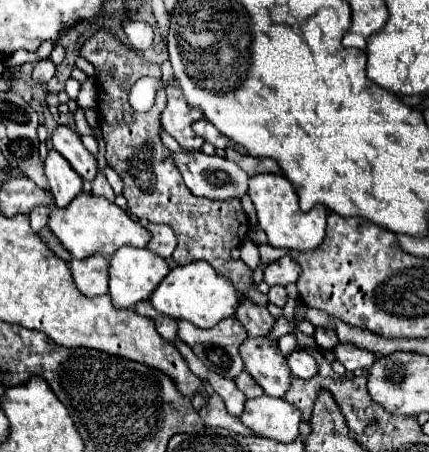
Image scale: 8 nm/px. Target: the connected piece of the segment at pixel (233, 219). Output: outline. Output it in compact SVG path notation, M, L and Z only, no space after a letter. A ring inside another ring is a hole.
M97 31L83 47L81 55L95 65L97 77L95 85L99 91L99 127L105 139L105 159L111 169L119 173L123 179L123 195L129 203L129 211L133 215L147 217L151 223L165 223L177 235L177 249L173 253L173 261L177 265L187 265L197 259L211 263L211 267L233 281L233 287L239 293L247 293L253 287L253 271L243 263L231 259L231 249L239 247L247 239L249 219L241 207L239 199L213 201L191 195L187 185L183 183L177 167L173 165L169 153L165 151L159 131L159 115L167 103L165 89L157 89L155 105L147 113L137 113L129 105L129 89L133 83L145 75L161 79L161 69L155 63L147 63L137 57L137 53L125 45L121 45L115 35ZM123 113L133 115L133 123L125 125Z

